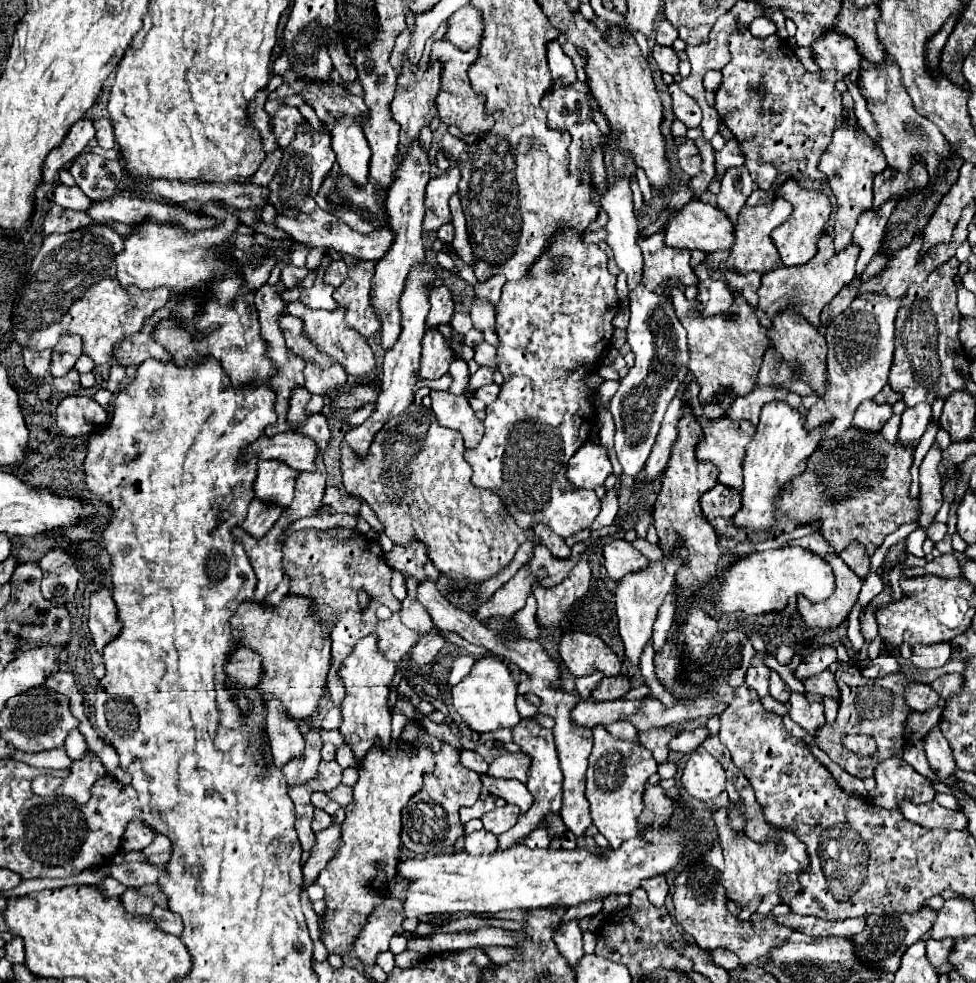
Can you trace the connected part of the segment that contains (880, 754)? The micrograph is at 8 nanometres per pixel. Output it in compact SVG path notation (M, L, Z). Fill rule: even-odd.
M853 665L853 681L841 679L837 683L839 691L841 691L841 705L839 705L837 719L833 725L819 727L819 731L815 733L815 739L817 739L817 747L821 751L825 751L833 763L843 767L849 775L865 779L865 777L873 775L873 769L879 761L883 761L887 757L903 755L903 725L905 725L907 715L911 713L911 709L907 707L907 703L903 699L903 691L911 683L901 673L885 675L881 679L865 679L859 673L861 673L861 669L857 665ZM849 733L863 733L863 735L873 737L877 741L877 753L871 757L859 759L857 755L847 751L841 745L841 737L849 735Z

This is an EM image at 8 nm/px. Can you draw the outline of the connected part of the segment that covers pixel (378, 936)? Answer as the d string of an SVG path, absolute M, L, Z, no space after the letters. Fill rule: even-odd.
M383 901L381 907L377 907L369 919L367 919L367 925L363 927L363 931L359 933L357 941L355 941L355 951L357 951L357 957L363 961L363 963L369 963L373 965L375 959L377 959L377 953L379 951L387 951L389 949L389 939L395 935L395 933L401 933L405 935L401 923L403 923L403 917L393 917L389 915L391 913L391 905L393 901Z

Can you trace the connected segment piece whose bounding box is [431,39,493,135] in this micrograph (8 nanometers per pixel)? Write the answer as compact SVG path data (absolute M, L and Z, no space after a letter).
M445 39L435 41L433 51L431 51L431 59L443 63L441 89L439 89L439 95L437 95L437 113L439 113L439 117L445 125L455 125L467 135L481 135L481 133L485 133L493 127L493 119L489 115L485 115L483 99L471 89L471 83L469 83L469 77L467 77L467 71L475 63L477 55L479 55L477 49L469 49L469 51L463 53L461 49L453 47Z

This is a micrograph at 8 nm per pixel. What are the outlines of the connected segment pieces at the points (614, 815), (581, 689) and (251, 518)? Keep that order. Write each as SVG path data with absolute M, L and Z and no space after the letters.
M601 725L593 727L593 735L595 735L595 743L589 757L585 797L589 801L593 825L609 841L609 847L617 849L621 847L623 841L639 835L637 821L643 811L641 795L645 793L645 781L653 773L657 773L657 763L651 751L647 751L643 745L613 737Z
M595 673L595 675L589 675L589 677L579 677L579 679L575 679L575 691L579 693L579 697L581 697L581 699L587 699L587 697L591 695L593 687L601 681L601 677L605 677L605 675Z
M261 503L261 507L249 507L247 519L243 521L243 529L253 535L253 537L263 537L279 519L281 515L281 507L265 507L265 503Z

